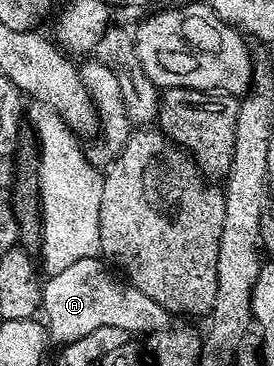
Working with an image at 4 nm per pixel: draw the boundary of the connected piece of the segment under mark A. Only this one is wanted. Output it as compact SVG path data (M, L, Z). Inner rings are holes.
M97 257L79 259L79 263L71 263L71 267L52 274L49 281L42 284L43 317L47 322L48 336L54 342L78 341L99 327L123 329L129 335L148 335L159 329L170 328L171 315L166 309L159 307L155 299L143 295L143 291L126 283L120 276L112 277L104 264L106 262Z

